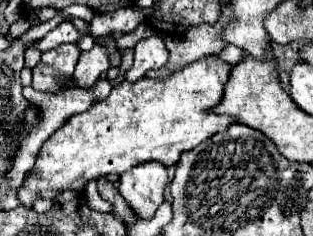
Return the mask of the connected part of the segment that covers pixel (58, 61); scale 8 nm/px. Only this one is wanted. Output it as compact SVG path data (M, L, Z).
M65 43L43 53L39 65L33 69L33 89L59 93L73 77L79 55L81 51L75 43Z

